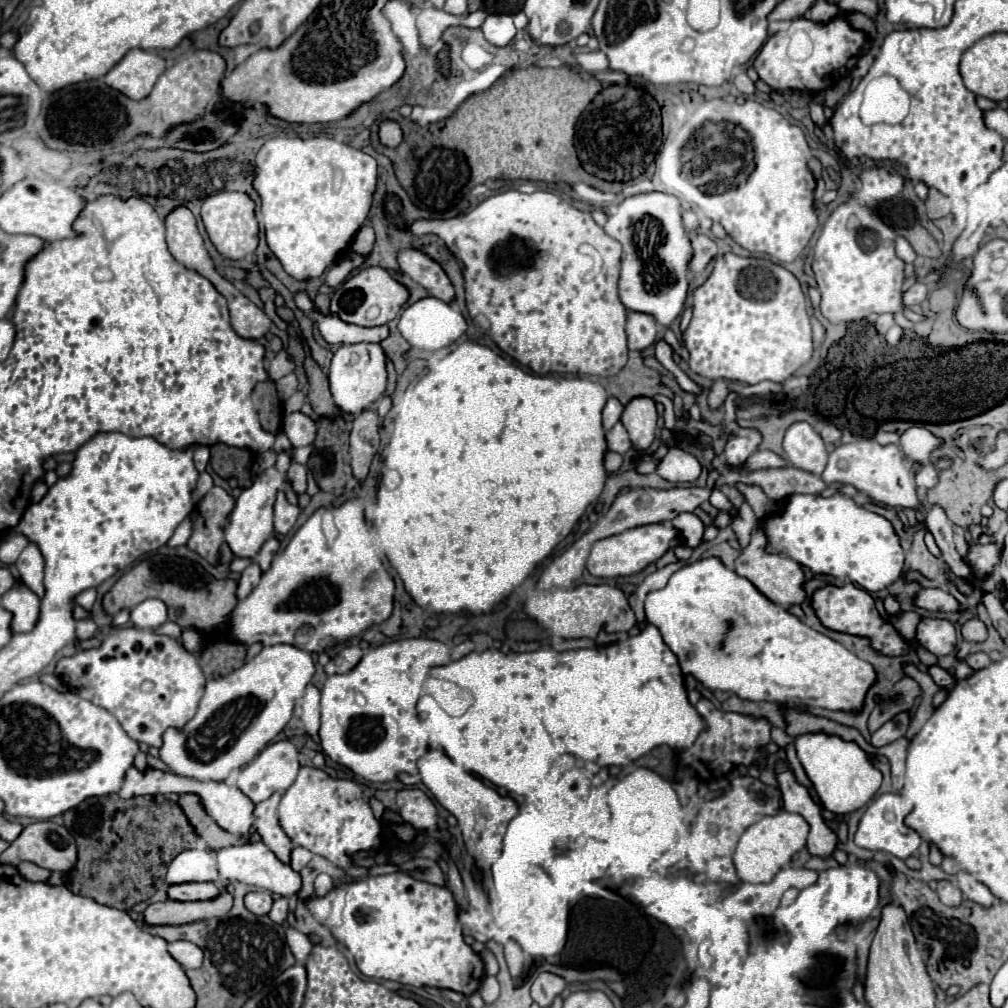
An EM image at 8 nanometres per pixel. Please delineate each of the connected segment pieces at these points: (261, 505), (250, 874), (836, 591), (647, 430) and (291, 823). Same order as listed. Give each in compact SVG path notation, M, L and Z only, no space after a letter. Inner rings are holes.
M267 468L253 478L253 484L249 488L241 490L231 516L229 532L225 532L227 544L239 558L253 558L263 546L263 542L273 536L273 504L277 492L283 488L283 482L285 478L277 472L277 468Z
M249 842L249 844L241 844L241 846L221 848L217 852L217 864L219 864L219 874L225 880L237 880L241 884L269 890L279 896L293 896L301 890L301 876L291 866L279 862L277 856L273 856L273 852L269 848L265 848L263 842Z
M827 586L827 588L821 588L819 592L813 594L813 608L827 628L837 630L837 632L867 636L871 640L873 648L887 654L887 656L901 656L909 648L909 644L905 644L905 640L899 636L899 632L893 628L893 624L885 622L879 616L879 612L875 608L875 600L863 588L857 588L857 586L841 586L841 588Z
M635 398L625 406L625 412L620 419L629 432L633 450L643 452L647 450L657 432L657 410L651 398Z
M301 768L293 786L283 794L279 804L279 822L285 834L313 854L323 856L333 866L347 870L357 852L385 850L385 828L373 816L353 780L335 780L317 768Z

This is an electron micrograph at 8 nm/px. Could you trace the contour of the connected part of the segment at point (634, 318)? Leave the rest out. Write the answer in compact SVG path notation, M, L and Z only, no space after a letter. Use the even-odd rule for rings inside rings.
M627 314L627 340L629 350L645 350L657 342L657 324L649 314Z

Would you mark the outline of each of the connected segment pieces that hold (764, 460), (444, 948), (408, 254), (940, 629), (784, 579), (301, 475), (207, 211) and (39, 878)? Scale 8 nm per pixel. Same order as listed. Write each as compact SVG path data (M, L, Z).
M759 450L759 452L755 452L755 454L745 462L745 468L747 468L747 470L783 468L783 466L787 466L787 460L781 458L781 456L775 454L775 452L769 452L769 450Z
M393 872L351 882L345 886L345 890L347 904L343 910L343 924L331 930L333 936L353 954L361 974L369 978L395 980L411 986L449 988L461 994L471 994L479 988L481 980L485 978L483 960L463 940L461 924L457 922L457 902L449 888L419 882L403 872Z
M413 248L399 252L399 266L407 276L411 276L417 284L421 284L431 296L445 302L455 300L455 290L447 274L443 272L443 268L423 252Z
M923 620L917 628L917 640L935 656L951 654L957 648L957 632L949 620Z
M757 522L755 530L753 530L753 538L751 538L751 544L741 550L737 562L735 562L735 572L747 580L753 582L753 586L763 592L771 602L779 604L779 606L793 606L793 604L803 604L807 600L807 592L803 590L803 584L805 584L805 574L801 570L801 566L791 560L791 558L785 558L785 556L779 556L779 554L767 554L765 552L765 546L767 546L767 540L765 540L765 534L763 534L763 528L761 528L761 522Z
M293 462L291 468L289 468L289 472L285 474L285 478L287 478L287 482L293 486L293 490L295 490L297 494L303 494L303 492L305 492L307 482L305 482L305 466L303 466L303 464Z
M219 192L209 196L201 206L201 220L205 224L209 240L215 244L221 256L229 260L241 260L247 254L253 254L259 244L259 226L255 220L255 202L241 192Z
M21 862L17 868L19 868L19 872L23 874L23 878L25 878L25 880L31 880L31 882L47 882L47 878L49 878L49 874L51 874L51 872L47 872L45 868L39 868L39 866L31 864L31 862Z

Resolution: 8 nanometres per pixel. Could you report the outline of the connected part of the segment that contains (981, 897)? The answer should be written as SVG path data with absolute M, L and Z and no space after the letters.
M959 872L957 874L957 886L961 888L963 896L975 904L981 904L985 908L995 904L995 896L989 892L989 888L985 888L981 882L977 882L969 872Z

